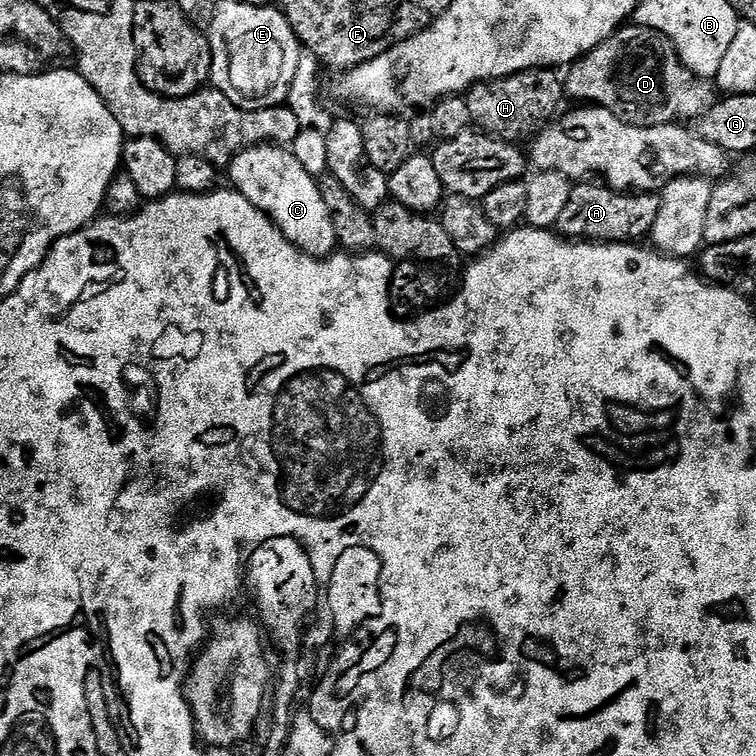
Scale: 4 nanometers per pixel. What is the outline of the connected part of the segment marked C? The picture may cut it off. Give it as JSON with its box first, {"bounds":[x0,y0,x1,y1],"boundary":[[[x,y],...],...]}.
{"bounds":[226,144,337,257],"boundary":[[[257,144],[255,148],[242,150],[233,158],[226,169],[226,176],[232,179],[231,187],[243,194],[246,202],[250,202],[259,212],[271,218],[272,224],[285,238],[298,250],[302,250],[311,256],[325,257],[333,255],[337,251],[336,235],[334,234],[334,222],[330,218],[330,210],[320,193],[320,185],[317,177],[312,176],[298,162],[298,158],[291,150],[284,146],[274,144]]]}

